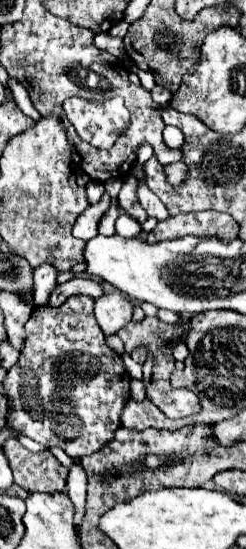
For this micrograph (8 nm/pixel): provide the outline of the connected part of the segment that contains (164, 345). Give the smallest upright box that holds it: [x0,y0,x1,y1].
[117,317,189,401]

